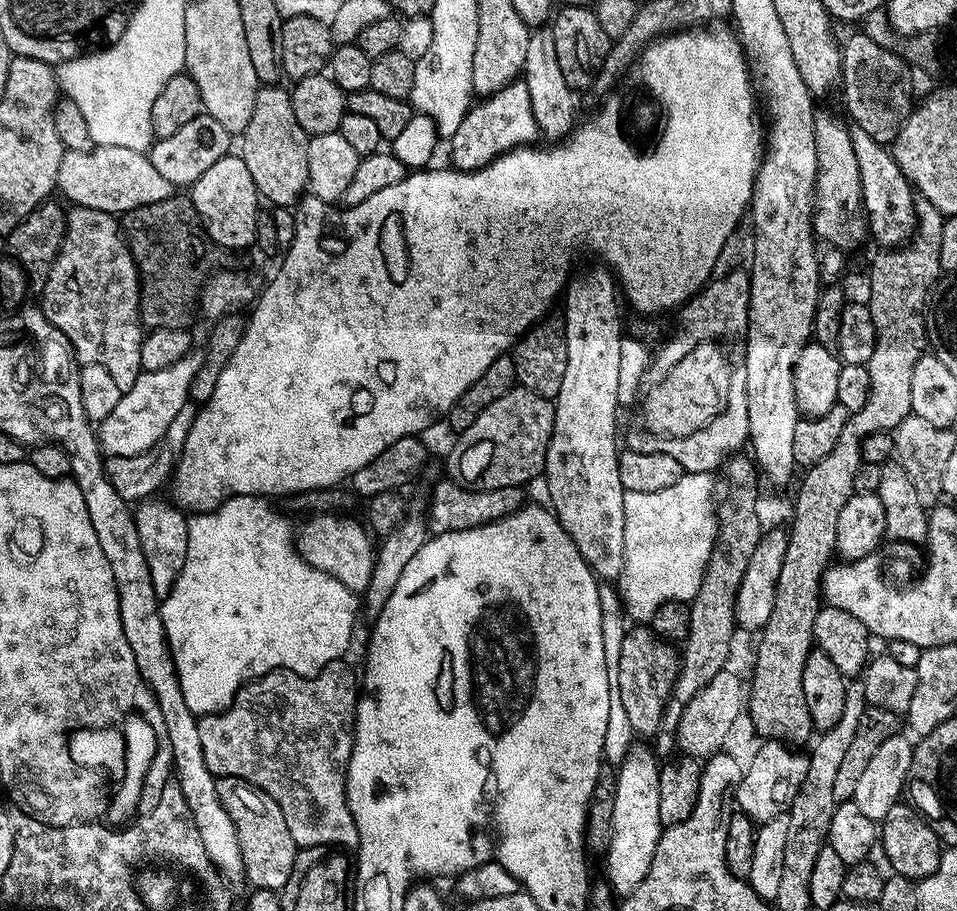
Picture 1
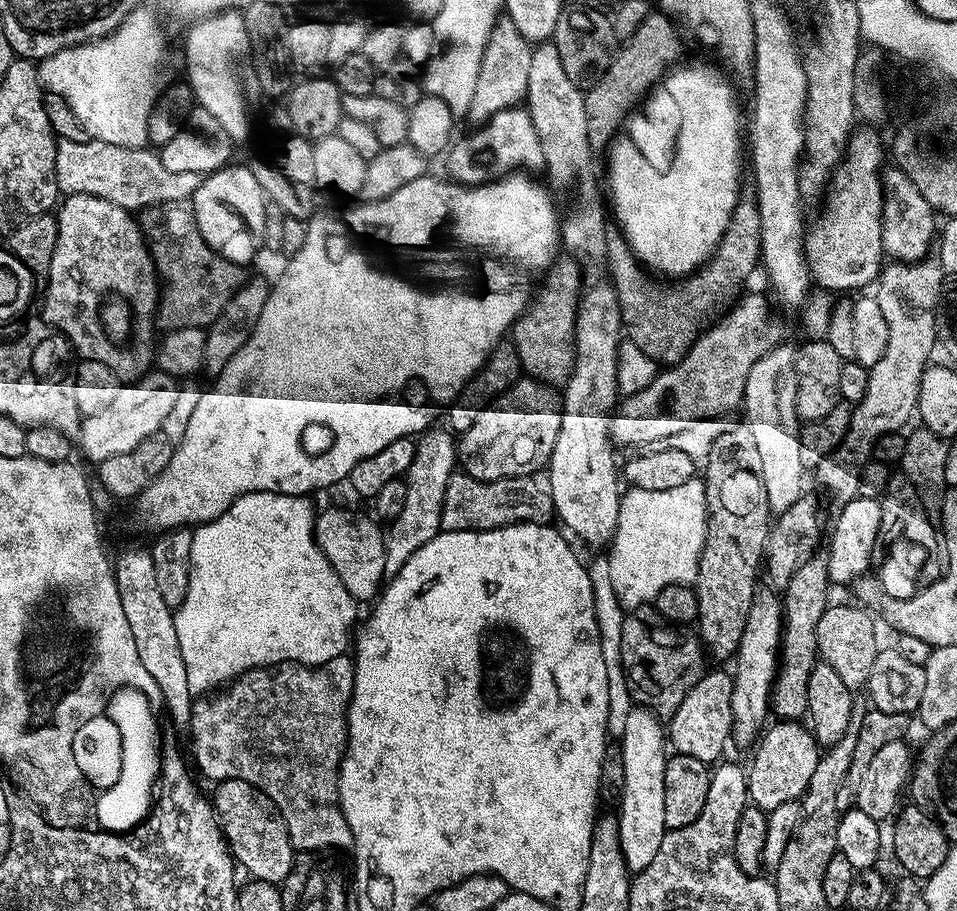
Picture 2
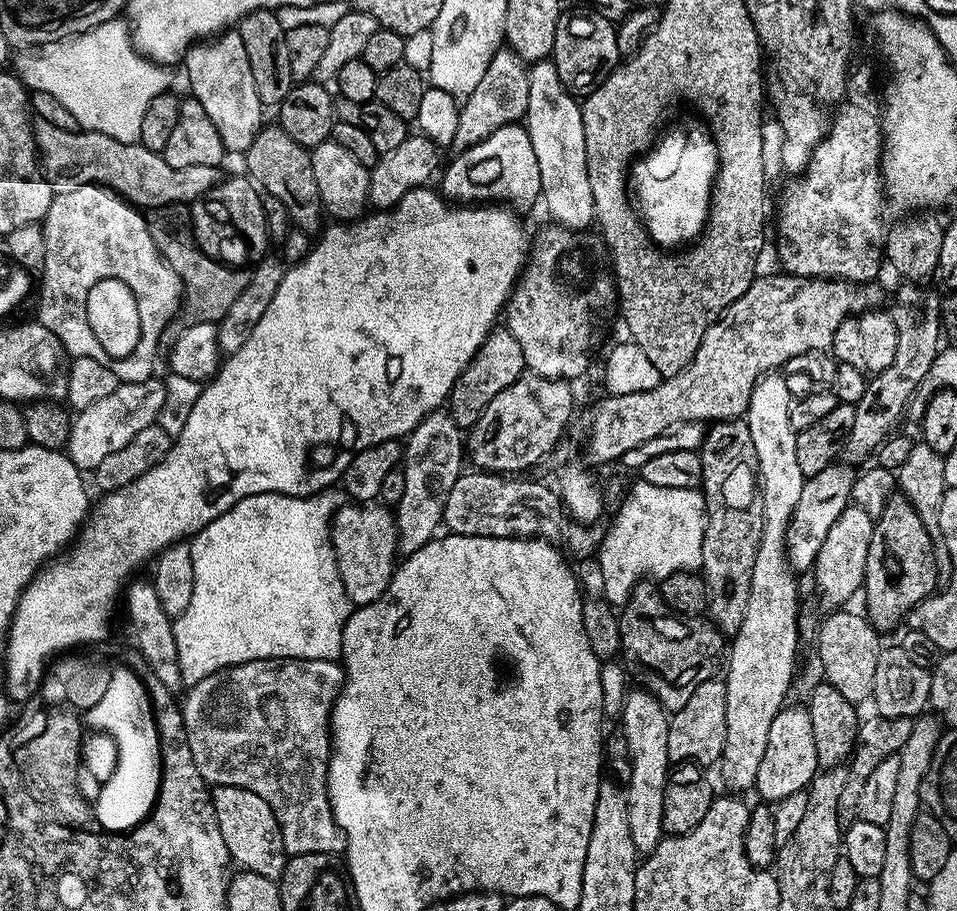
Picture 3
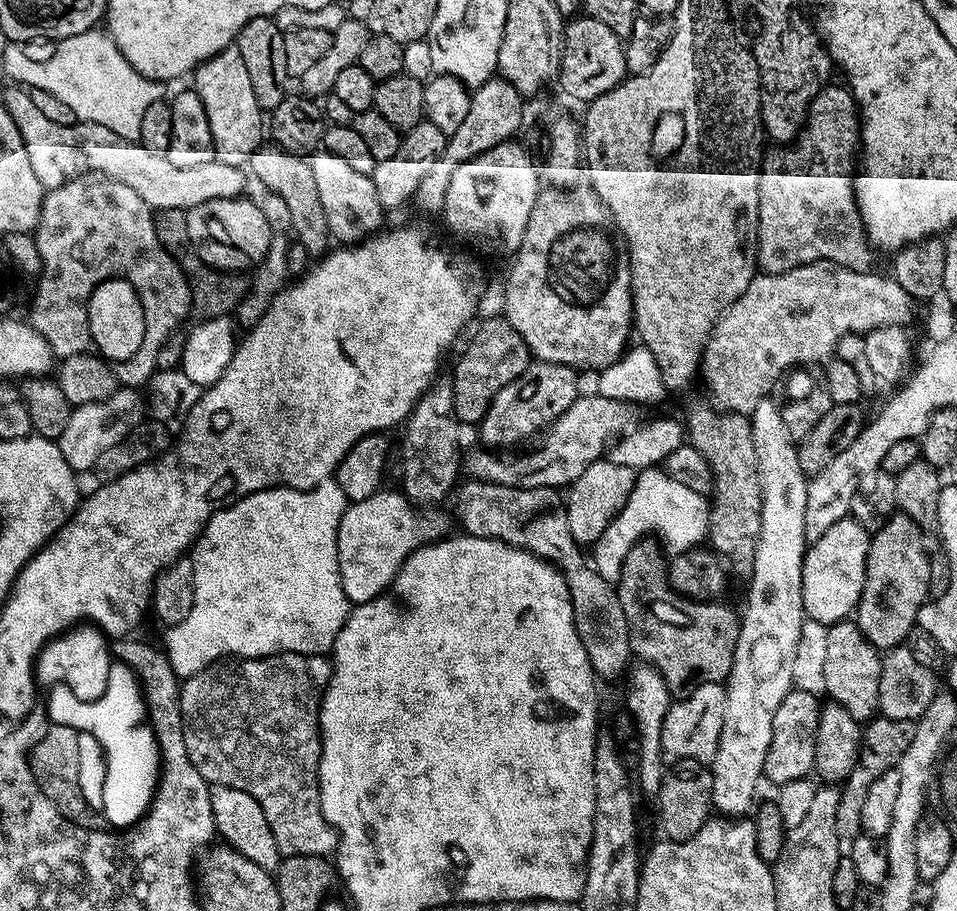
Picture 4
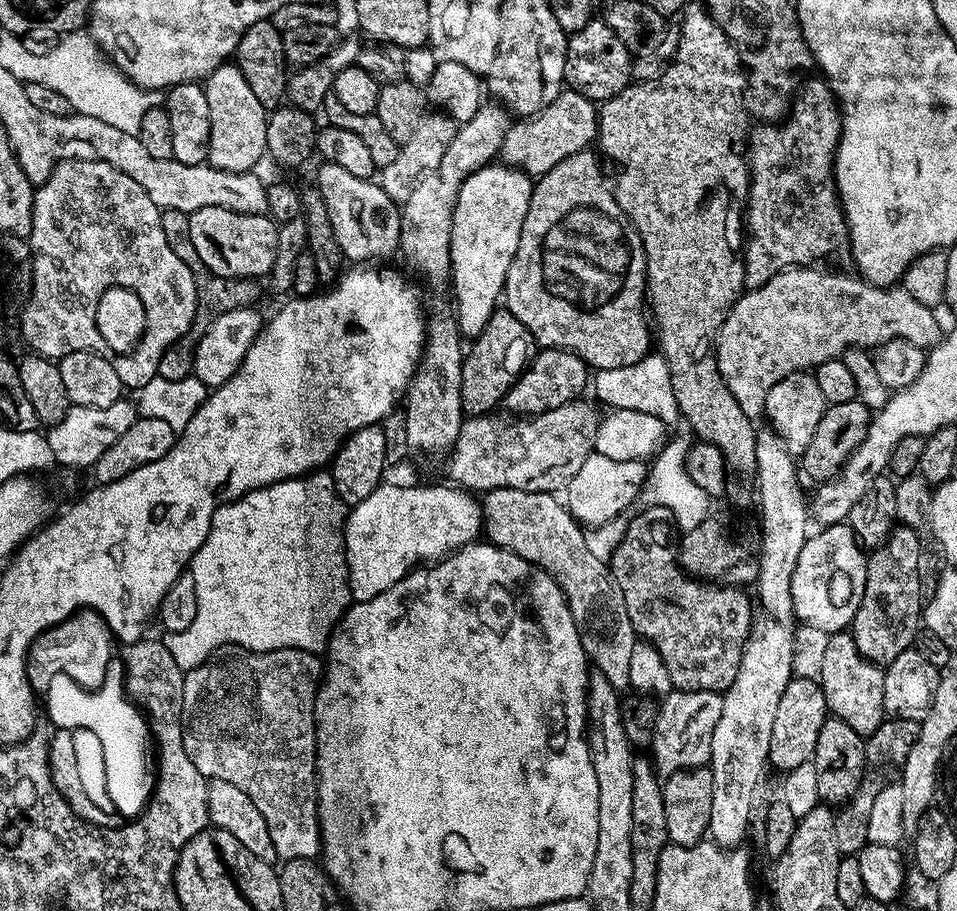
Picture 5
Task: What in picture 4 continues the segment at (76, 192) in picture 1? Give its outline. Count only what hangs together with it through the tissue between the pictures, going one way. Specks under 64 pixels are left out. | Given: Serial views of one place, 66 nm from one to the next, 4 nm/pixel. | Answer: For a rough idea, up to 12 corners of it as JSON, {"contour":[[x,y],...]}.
{"contour":[[8,86],[46,190],[101,172],[149,208],[245,195],[246,172],[216,159],[179,168],[114,130],[58,126]]}

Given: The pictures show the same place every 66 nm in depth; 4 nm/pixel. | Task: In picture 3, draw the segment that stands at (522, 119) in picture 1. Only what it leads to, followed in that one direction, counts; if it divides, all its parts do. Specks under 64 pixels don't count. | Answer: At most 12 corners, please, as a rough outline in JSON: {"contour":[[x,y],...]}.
{"contour":[[523,123],[455,155],[449,201],[528,208],[541,195]]}

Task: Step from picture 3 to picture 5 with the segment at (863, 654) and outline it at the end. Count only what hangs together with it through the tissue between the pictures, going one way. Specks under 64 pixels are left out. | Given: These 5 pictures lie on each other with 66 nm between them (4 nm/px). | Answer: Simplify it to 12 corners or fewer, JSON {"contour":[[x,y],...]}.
{"contour":[[831,633],[818,679],[829,713],[862,737],[886,719],[884,668]]}

